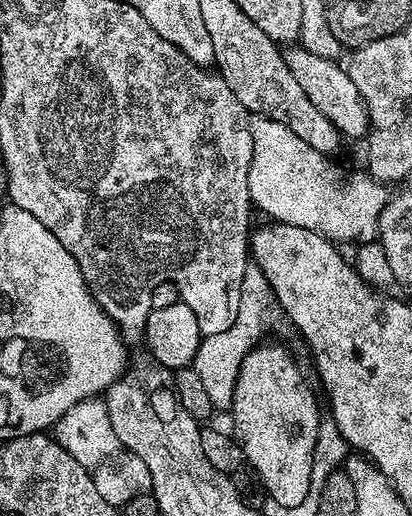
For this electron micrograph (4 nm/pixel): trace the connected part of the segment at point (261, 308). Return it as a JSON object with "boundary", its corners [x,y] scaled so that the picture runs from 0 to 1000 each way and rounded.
{"boundary":[[[600,543],[583,550],[583,605],[573,605],[573,620],[563,620],[563,632],[544,636],[544,643],[498,649],[490,665],[481,669],[466,713],[485,729],[485,736],[495,736],[495,752],[505,752],[505,767],[515,767],[522,783],[566,781],[568,734],[578,729],[578,709],[587,702],[587,692],[629,669],[633,655],[626,653],[655,616],[655,552],[643,543],[624,545]]]}

